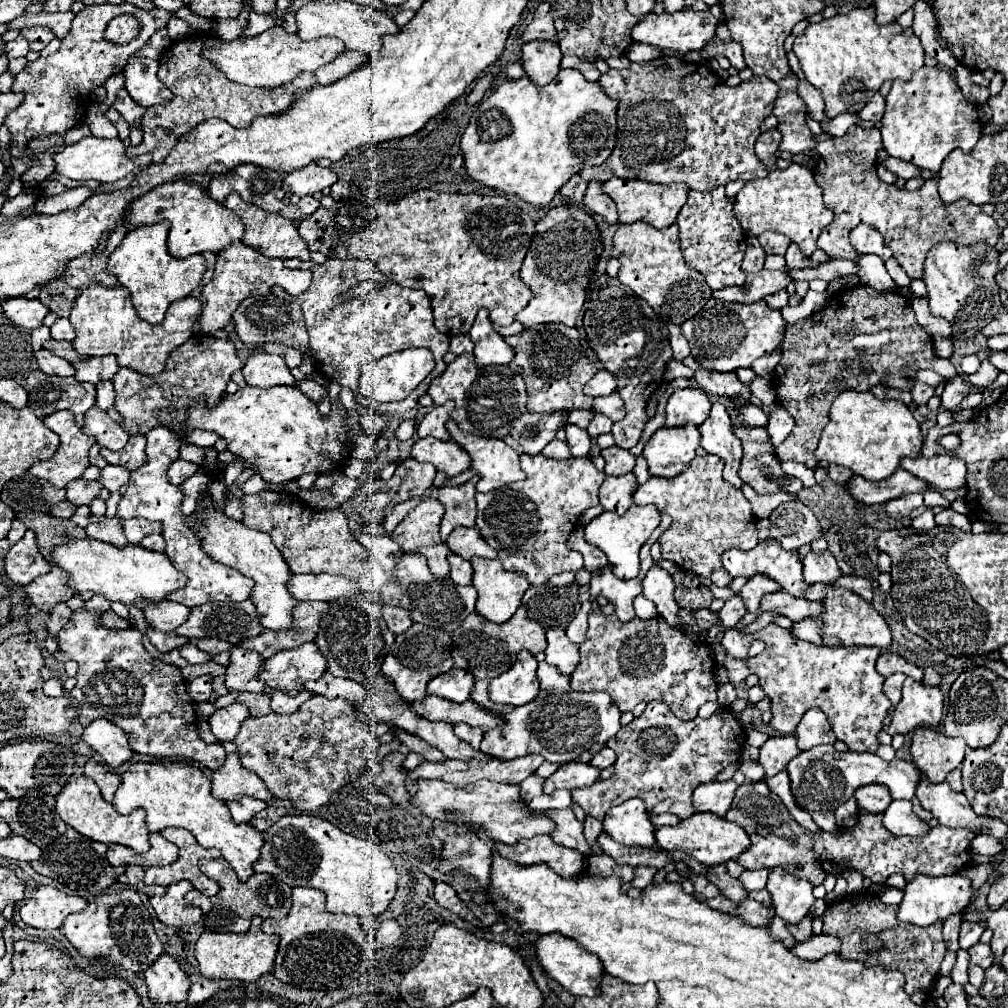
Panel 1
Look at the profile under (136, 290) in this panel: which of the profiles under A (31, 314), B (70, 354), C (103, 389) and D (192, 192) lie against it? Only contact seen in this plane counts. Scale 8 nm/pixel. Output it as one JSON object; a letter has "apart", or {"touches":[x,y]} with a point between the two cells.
{"A":"apart","B":"apart","C":"apart","D":{"touches":[167,239]}}

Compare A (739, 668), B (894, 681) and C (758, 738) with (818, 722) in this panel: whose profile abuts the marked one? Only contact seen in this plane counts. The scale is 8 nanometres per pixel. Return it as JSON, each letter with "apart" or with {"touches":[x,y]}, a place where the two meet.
{"A":"apart","B":"apart","C":"apart"}

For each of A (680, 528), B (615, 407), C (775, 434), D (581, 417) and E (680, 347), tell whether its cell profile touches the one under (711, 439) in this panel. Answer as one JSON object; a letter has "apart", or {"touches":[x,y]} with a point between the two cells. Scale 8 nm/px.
{"A":{"touches":[723,469]},"B":"apart","C":"apart","D":"apart","E":"apart"}

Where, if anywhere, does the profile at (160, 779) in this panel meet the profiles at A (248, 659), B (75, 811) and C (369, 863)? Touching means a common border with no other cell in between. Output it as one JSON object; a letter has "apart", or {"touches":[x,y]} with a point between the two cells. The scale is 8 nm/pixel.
{"A":"apart","B":{"touches":[130,812]},"C":{"touches":[260,853]}}

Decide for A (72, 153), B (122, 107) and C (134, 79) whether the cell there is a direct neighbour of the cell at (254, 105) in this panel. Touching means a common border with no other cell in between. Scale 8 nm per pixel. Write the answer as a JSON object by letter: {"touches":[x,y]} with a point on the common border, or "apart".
{"A":{"touches":[138,155]},"B":{"touches":[142,118]},"C":{"touches":[164,85]}}

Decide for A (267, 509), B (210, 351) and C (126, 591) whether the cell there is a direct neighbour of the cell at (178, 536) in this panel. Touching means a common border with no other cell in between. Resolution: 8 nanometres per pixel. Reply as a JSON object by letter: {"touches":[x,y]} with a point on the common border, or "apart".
{"A":"apart","B":{"touches":[151,429]},"C":{"touches":[179,570]}}

